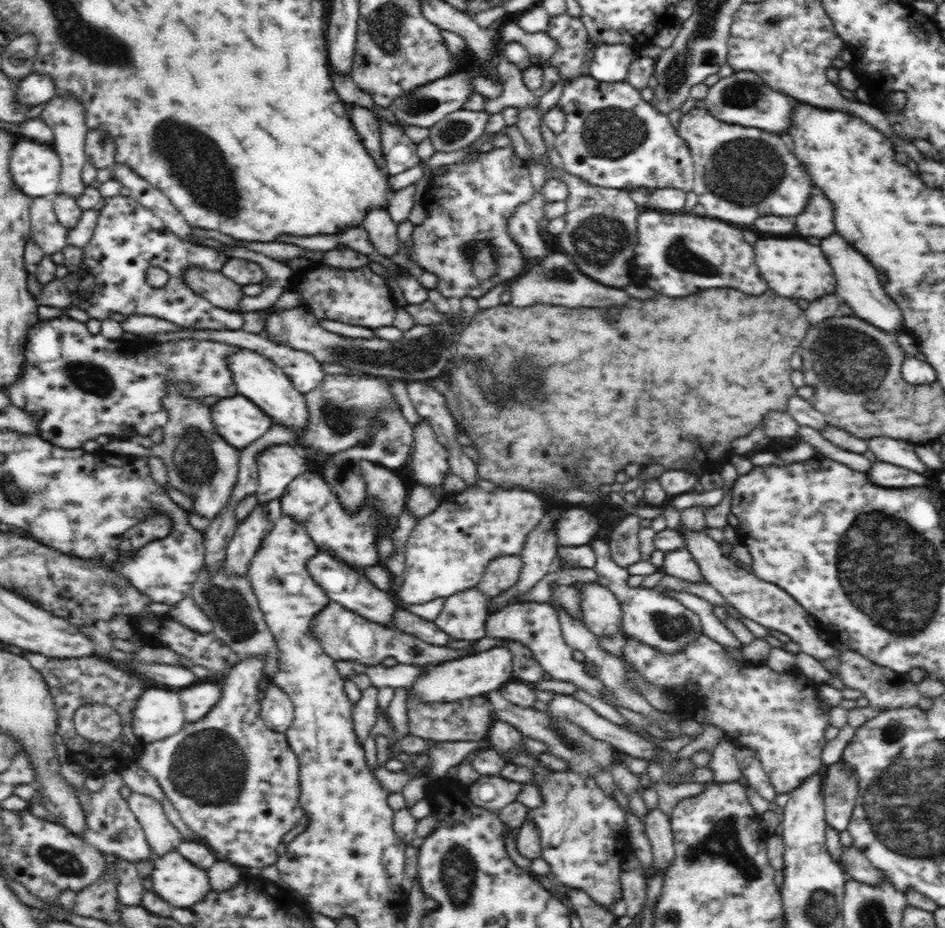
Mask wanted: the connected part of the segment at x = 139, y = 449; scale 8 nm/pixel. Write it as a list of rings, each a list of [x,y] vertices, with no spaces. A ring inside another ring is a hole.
[[[169,379],[164,382],[166,394],[162,405],[168,409],[168,422],[163,426],[161,443],[143,447],[133,440],[112,440],[102,445],[102,453],[113,455],[157,456],[166,465],[168,482],[172,488],[189,496],[192,503],[191,512],[206,516],[212,521],[220,514],[232,494],[232,488],[238,478],[239,449],[228,444],[216,431],[211,421],[211,406],[202,405],[203,398],[185,396],[181,392],[181,381]]]

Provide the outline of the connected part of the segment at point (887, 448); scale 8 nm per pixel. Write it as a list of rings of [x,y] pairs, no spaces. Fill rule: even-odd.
[[[880,436],[880,438],[868,440],[868,448],[882,462],[890,462],[890,464],[906,468],[912,472],[918,472],[918,474],[924,474],[927,470],[924,462],[916,456],[914,444],[906,444],[902,440],[898,442],[898,440]]]

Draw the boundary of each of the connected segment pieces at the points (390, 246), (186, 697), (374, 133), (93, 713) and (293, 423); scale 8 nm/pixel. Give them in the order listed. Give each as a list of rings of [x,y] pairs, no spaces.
[[[372,208],[368,214],[364,215],[362,225],[368,231],[369,239],[375,249],[381,255],[389,258],[398,252],[397,224],[392,220],[387,209]]]
[[[198,684],[190,688],[180,688],[178,698],[186,722],[196,722],[204,718],[222,698],[222,688],[216,684]]]
[[[353,105],[350,118],[360,141],[364,144],[367,153],[372,157],[376,166],[386,170],[386,159],[382,155],[382,138],[379,120],[372,110]]]
[[[84,704],[74,712],[76,732],[93,743],[111,743],[122,732],[121,716],[111,706]]]
[[[238,347],[234,354],[228,354],[228,365],[239,394],[256,403],[256,406],[271,418],[274,425],[283,424],[293,430],[304,430],[308,426],[308,405],[304,401],[304,395],[270,358],[256,351]]]

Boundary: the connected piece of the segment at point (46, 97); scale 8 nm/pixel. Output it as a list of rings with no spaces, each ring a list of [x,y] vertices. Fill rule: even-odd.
[[[32,72],[27,78],[19,81],[16,98],[20,98],[20,105],[32,109],[55,98],[56,85],[50,77]]]

